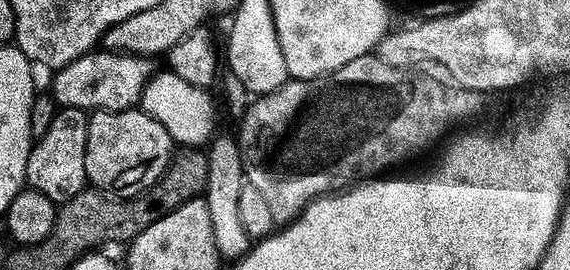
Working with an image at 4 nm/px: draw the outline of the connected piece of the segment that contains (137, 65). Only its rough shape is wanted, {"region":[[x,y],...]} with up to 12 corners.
{"region":[[91,52],[53,75],[57,107],[126,111],[156,73],[149,58]]}

